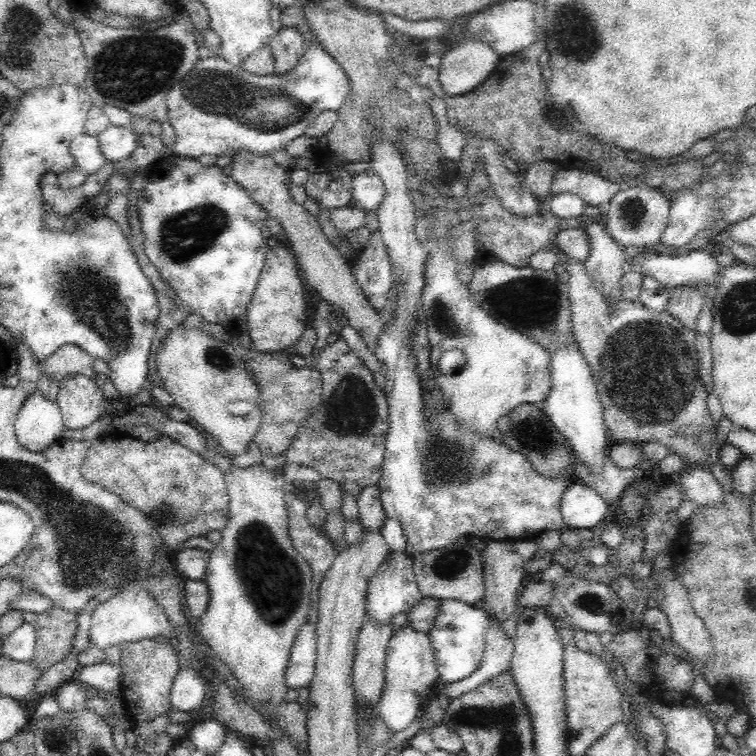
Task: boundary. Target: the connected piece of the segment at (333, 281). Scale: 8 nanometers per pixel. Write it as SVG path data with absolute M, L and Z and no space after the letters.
M238 150L232 156L231 165L231 177L250 194L250 198L266 210L270 218L280 222L282 232L286 233L296 254L304 283L316 289L324 306L343 312L348 324L361 334L366 347L373 352L378 336L382 334L382 319L358 286L350 261L342 257L337 246L324 235L316 216L306 210L305 205L299 206L294 202L290 194L287 166L277 165L272 155L260 155L249 150Z

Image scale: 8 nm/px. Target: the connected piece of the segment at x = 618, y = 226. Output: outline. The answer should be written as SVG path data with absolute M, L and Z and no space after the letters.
M630 187L628 190L619 190L609 203L610 210L603 219L608 234L623 248L637 246L644 249L654 242L659 242L660 236L666 228L672 202L667 196L658 193L652 187Z

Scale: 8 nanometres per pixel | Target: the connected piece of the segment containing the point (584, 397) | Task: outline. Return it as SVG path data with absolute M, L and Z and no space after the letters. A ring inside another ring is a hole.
M564 346L551 352L551 375L551 387L544 401L544 412L570 444L571 453L588 467L588 471L597 475L608 457L612 440L608 437L608 430L604 424L602 403L592 371L579 349L575 346Z

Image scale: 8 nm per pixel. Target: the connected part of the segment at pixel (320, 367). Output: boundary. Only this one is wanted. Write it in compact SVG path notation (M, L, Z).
M341 337L334 344L314 351L313 354L313 367L321 374L323 382L321 402L316 406L314 414L302 422L297 437L284 454L287 462L314 468L322 479L339 482L346 494L355 497L367 486L376 486L381 477L385 438L389 431L387 396L374 381L372 371L365 367L360 357L354 354Z

